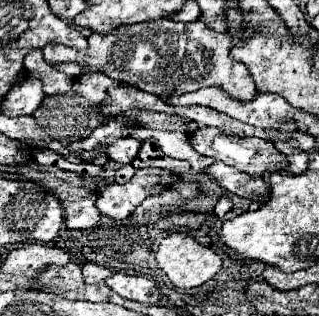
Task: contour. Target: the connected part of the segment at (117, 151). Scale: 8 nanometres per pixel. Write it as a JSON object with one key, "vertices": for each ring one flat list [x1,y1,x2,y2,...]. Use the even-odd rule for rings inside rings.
{"vertices":[[126,137,126,139,116,139,116,141,108,147,108,155,110,155,110,159,116,161,116,163,130,163,130,161,136,157,138,149,140,149,140,141]]}

